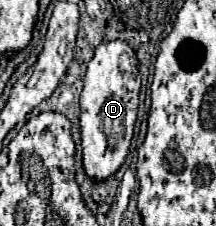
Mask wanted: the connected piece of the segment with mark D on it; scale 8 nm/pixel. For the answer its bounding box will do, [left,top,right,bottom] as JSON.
[80,41,138,183]

